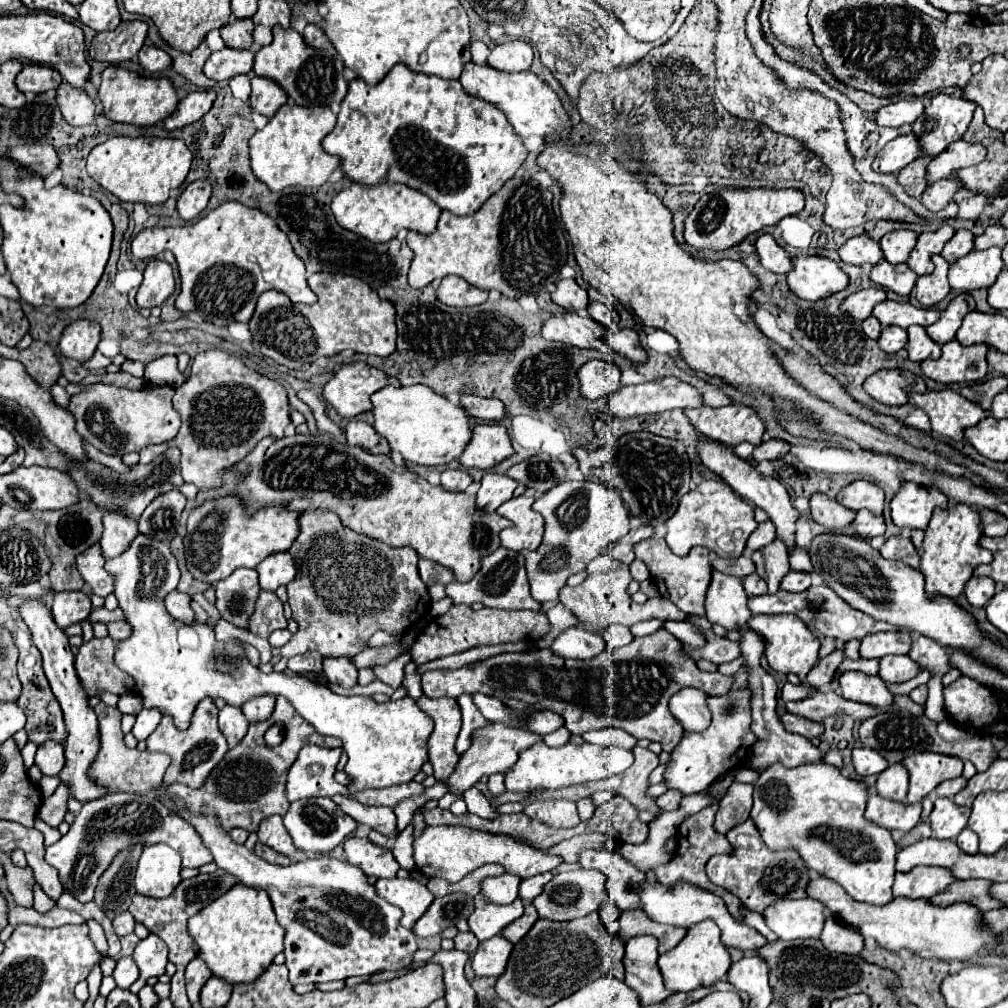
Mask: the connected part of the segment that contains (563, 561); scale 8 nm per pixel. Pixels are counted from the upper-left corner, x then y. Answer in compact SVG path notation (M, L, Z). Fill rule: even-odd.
M568 480L560 488L544 494L534 502L534 510L546 520L546 532L542 544L536 552L522 552L526 558L526 572L530 580L532 598L538 602L558 600L558 592L564 588L568 576L584 572L586 564L606 548L628 534L630 516L628 508L606 484L594 482L574 482Z

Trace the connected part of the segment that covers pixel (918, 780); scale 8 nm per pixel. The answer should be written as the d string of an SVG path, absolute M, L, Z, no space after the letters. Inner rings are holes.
M916 752L902 762L910 772L910 790L906 800L922 802L938 784L962 776L962 760L956 756L936 756L928 752Z

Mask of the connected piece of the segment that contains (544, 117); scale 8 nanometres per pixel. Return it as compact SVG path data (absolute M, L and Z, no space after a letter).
M470 62L464 66L460 84L470 96L476 96L488 104L494 104L498 110L502 110L508 122L512 124L514 132L522 140L528 136L540 136L542 140L556 136L566 140L572 132L570 116L566 114L558 94L546 82L540 82L536 74L532 74L530 70L508 74L508 72L496 72L496 68L488 68L488 64L476 66L474 62Z

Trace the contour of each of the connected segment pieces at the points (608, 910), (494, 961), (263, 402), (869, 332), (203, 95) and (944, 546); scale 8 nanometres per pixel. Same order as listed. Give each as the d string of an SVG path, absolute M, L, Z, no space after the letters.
M606 900L606 904L600 910L600 916L602 916L608 932L610 934L618 934L618 916L620 916L620 910L616 908L616 904L612 904L612 900Z
M494 936L480 942L476 954L472 956L472 968L476 976L500 976L506 968L508 956L512 952L512 942L504 936Z
M208 350L208 352L198 354L192 362L190 378L180 388L176 388L176 394L172 400L174 400L174 410L182 418L180 432L170 442L142 448L140 450L140 464L152 462L164 450L176 446L180 450L182 478L184 482L196 484L198 490L210 490L210 488L218 488L220 484L224 484L222 476L226 470L230 470L232 466L242 462L262 438L266 438L266 436L282 438L284 428L290 424L288 396L286 396L286 390L282 388L282 384L250 370L238 356L228 354L224 350Z
M874 316L866 318L866 320L862 322L862 328L864 328L864 334L866 334L868 338L872 338L872 340L876 340L876 338L880 336L880 332L882 332L882 324L880 324Z
M198 90L188 94L184 100L178 102L176 112L172 112L166 120L164 120L164 130L176 130L176 128L184 128L196 120L200 120L212 106L214 102L214 92L212 90Z
M958 504L954 508L946 510L936 510L924 536L924 550L922 550L922 562L920 562L920 572L926 578L926 594L930 598L934 596L944 596L956 600L964 592L964 584L970 580L972 570L978 564L988 564L992 560L992 552L984 550L978 540L980 540L980 518L978 512L972 506Z

